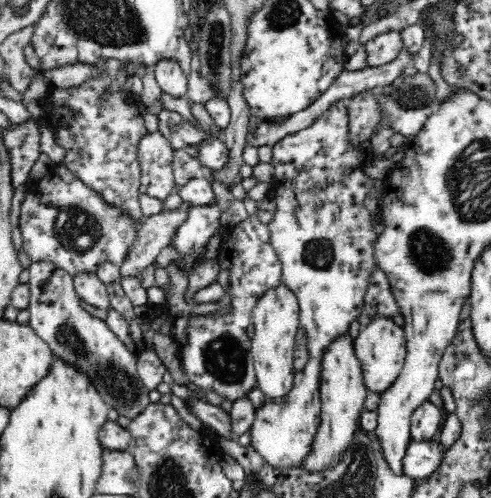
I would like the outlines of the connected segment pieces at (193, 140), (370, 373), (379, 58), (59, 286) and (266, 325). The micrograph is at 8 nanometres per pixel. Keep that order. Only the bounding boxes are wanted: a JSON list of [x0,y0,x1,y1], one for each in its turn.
[[157,109,216,150],[352,315,407,394],[364,30,404,68],[27,262,151,419],[251,283,300,398]]

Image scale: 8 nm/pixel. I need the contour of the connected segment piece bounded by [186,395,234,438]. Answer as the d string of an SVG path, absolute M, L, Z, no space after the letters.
M203 395L192 397L186 401L188 405L194 407L194 414L196 414L204 424L213 428L218 435L234 438L232 415L230 415L230 413L228 414L221 405L212 405Z

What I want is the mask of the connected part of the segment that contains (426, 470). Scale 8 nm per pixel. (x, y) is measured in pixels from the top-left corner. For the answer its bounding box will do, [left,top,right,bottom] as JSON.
[403,438,446,482]

